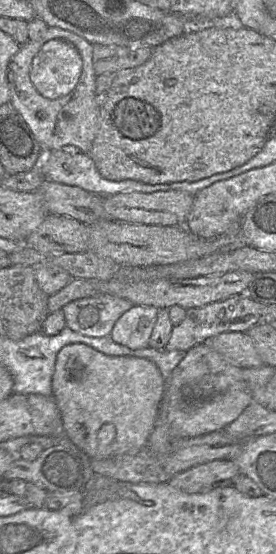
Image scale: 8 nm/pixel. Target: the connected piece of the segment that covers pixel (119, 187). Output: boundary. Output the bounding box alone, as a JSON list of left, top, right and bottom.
[32,146,234,196]

